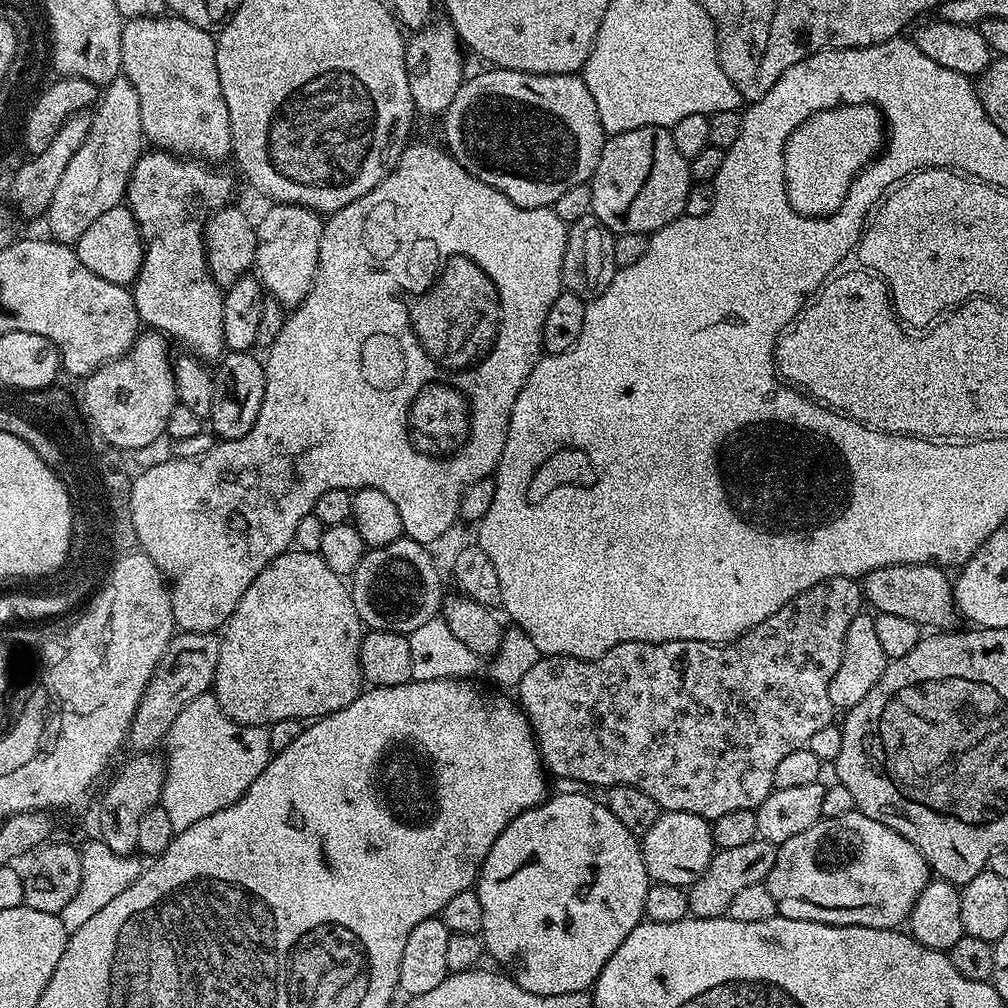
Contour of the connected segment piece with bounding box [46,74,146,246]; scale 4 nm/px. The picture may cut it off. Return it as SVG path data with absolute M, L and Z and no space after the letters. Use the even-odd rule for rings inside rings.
M122 74L103 85L91 118L90 134L86 134L86 140L78 146L74 158L70 158L70 166L66 166L46 213L51 239L69 246L86 234L90 222L94 222L98 214L106 214L106 210L122 203L130 174L146 144L138 92Z

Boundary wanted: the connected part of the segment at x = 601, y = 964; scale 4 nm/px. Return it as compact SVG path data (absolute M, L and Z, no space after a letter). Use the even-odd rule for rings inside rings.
M564 792L561 796L549 795L543 804L534 806L522 814L518 814L508 823L506 830L498 834L490 854L485 858L480 868L479 877L474 885L474 891L482 902L482 939L489 957L493 956L499 967L513 982L522 986L522 990L530 990L530 994L553 996L554 994L574 994L575 992L588 992L595 984L598 974L610 962L614 950L626 942L626 934L634 930L645 919L644 903L646 890L649 886L648 871L644 865L644 855L640 852L640 840L614 814L610 814L607 803L595 800L592 796L583 796L580 792Z

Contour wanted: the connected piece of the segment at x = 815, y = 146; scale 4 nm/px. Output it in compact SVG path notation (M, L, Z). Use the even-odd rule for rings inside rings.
M833 110L805 117L802 126L797 129L796 144L788 150L788 161L792 165L786 170L784 179L788 201L796 212L804 216L828 216L836 212L846 198L846 190L850 190L850 169L865 168L876 158L883 144L880 138L874 138L865 117L856 116L854 112Z

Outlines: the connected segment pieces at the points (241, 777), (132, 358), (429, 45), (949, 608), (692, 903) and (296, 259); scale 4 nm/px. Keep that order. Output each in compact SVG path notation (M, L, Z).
M211 691L203 692L194 702L190 702L174 718L174 726L170 726L166 737L166 763L164 765L164 785L160 798L172 796L172 813L170 822L178 833L194 826L194 822L202 822L202 818L210 818L210 814L218 814L226 806L238 802L246 790L266 770L270 757L273 755L268 737L268 729L255 724L236 724L222 710Z
M155 330L141 331L125 356L103 364L83 381L82 412L103 443L117 450L148 448L159 436L165 435L166 418L170 418L170 410L178 402L167 343Z
M441 18L435 22L429 22L415 33L416 36L407 41L404 53L407 62L407 78L410 83L410 94L414 98L417 111L421 114L443 113L454 100L454 94L458 94L460 85L466 79L464 72L464 60L460 57L461 41L456 35L456 29L447 19Z
M891 564L878 566L862 577L862 596L876 607L877 613L899 614L932 630L952 630L957 627L958 609L954 584L943 567L934 564Z
M754 839L742 846L721 848L715 853L706 866L702 878L698 878L688 889L688 910L695 918L718 918L727 913L730 901L733 900L745 886L765 883L774 866L777 845L768 840Z
M273 203L272 208L264 212L264 217L256 224L256 262L254 275L261 284L264 291L271 299L276 300L285 310L297 308L310 294L314 286L314 278L318 270L318 250L322 246L322 230L324 220L321 213L315 212L313 208L306 208L303 204L278 204Z

